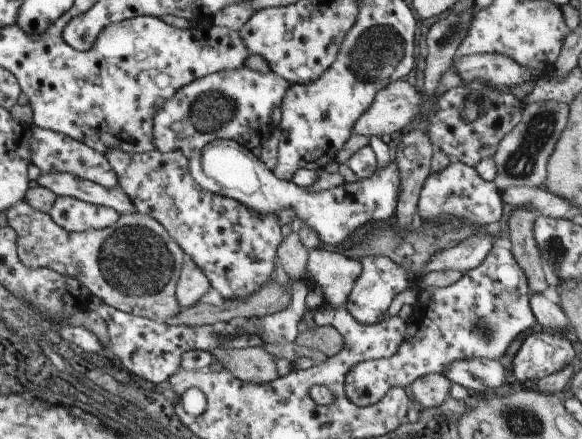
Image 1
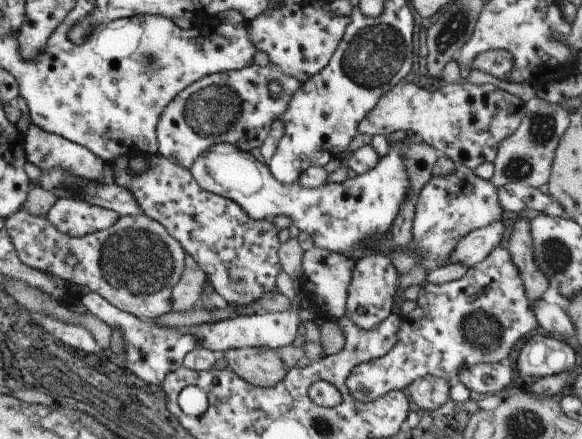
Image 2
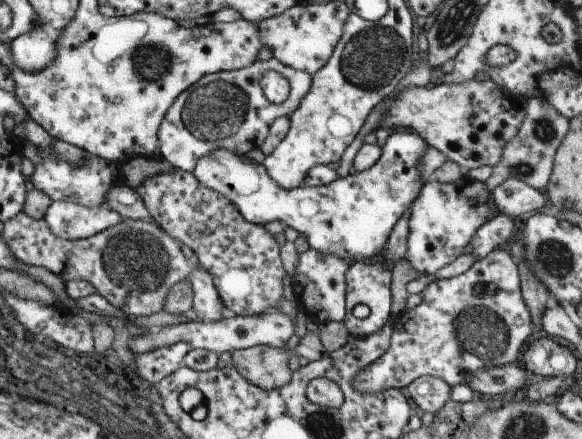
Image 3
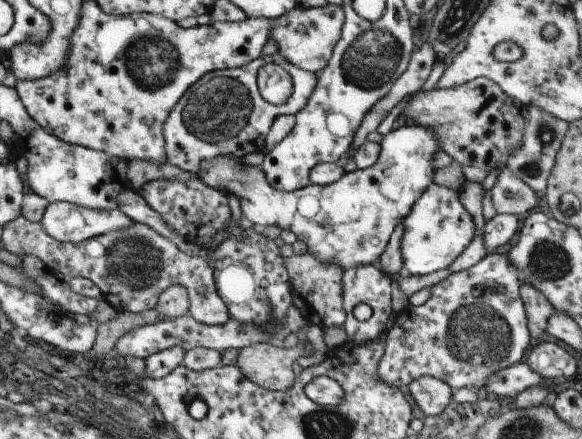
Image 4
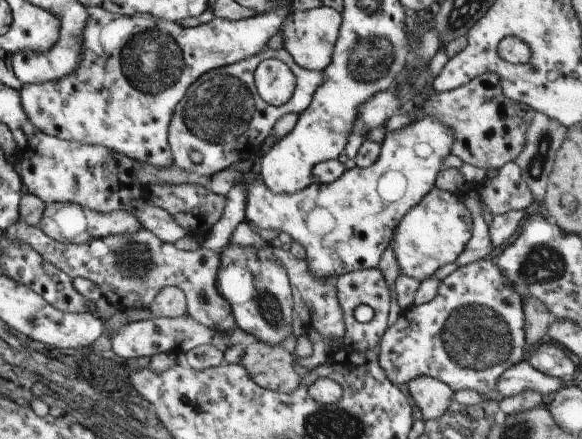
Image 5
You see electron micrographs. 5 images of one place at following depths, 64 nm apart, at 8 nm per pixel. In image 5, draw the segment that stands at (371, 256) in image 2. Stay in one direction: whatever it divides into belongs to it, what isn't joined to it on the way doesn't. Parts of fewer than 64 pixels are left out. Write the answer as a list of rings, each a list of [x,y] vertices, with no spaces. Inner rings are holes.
[[[377,268],[347,272],[339,278],[335,278],[335,290],[337,290],[337,302],[339,302],[341,312],[343,312],[343,320],[345,320],[345,336],[341,338],[341,344],[353,346],[355,352],[359,352],[359,354],[375,350],[379,346],[383,332],[389,326],[387,320],[389,320],[389,308],[391,308],[391,292],[389,292],[385,278],[381,276],[381,272]],[[359,304],[367,304],[369,308],[373,308],[373,318],[367,324],[359,324],[353,318],[353,310]]]

